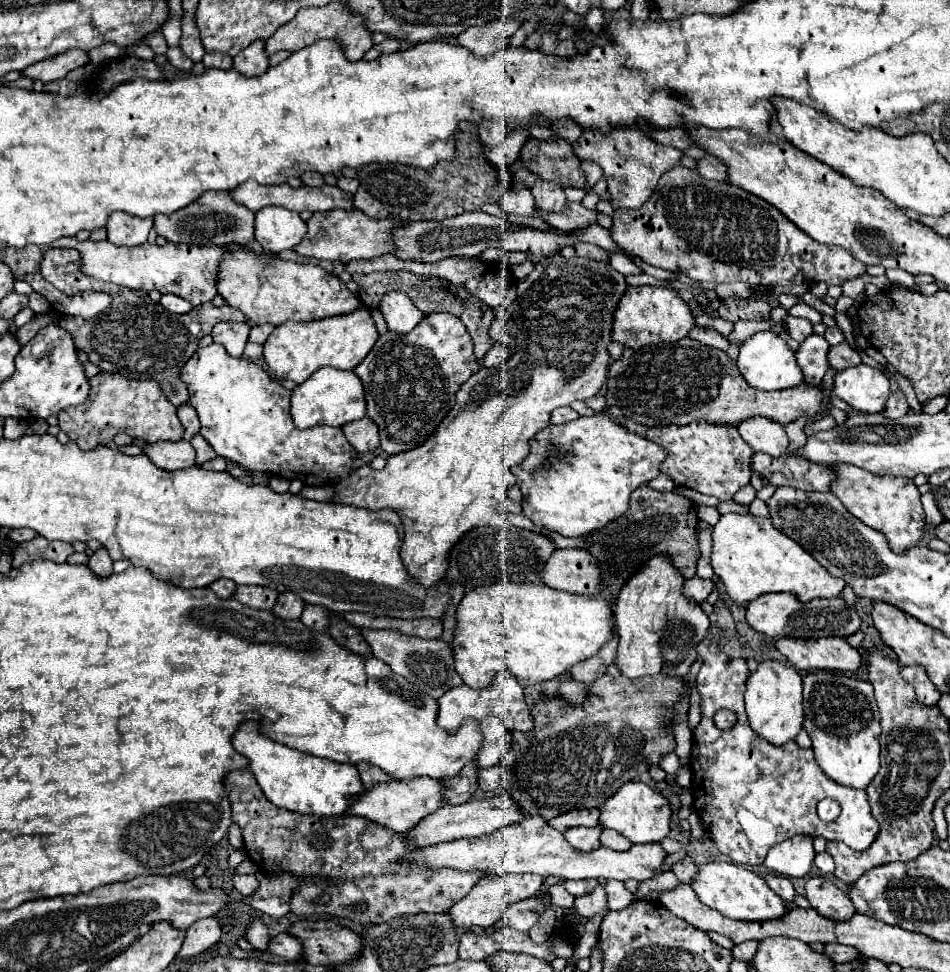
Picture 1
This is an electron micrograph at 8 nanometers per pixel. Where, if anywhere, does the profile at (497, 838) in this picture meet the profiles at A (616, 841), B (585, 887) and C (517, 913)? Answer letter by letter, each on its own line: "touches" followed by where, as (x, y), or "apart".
A: touches (616, 849)
B: touches (581, 879)
C: apart

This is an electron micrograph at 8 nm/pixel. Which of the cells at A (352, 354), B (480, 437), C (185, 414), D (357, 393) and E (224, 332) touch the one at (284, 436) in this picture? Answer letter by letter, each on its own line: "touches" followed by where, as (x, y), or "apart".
A: touches (274, 376)
B: touches (347, 477)
C: touches (197, 415)
D: touches (307, 427)
E: touches (227, 351)

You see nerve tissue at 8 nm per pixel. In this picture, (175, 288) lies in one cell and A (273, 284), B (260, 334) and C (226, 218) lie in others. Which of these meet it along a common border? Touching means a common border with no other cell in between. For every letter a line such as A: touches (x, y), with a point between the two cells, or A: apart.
A: touches (219, 270)
B: apart
C: touches (198, 245)

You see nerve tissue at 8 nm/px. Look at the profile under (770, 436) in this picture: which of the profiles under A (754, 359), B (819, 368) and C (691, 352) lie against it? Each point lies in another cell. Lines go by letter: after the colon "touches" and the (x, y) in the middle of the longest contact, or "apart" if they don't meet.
A: apart
B: apart
C: touches (764, 417)

